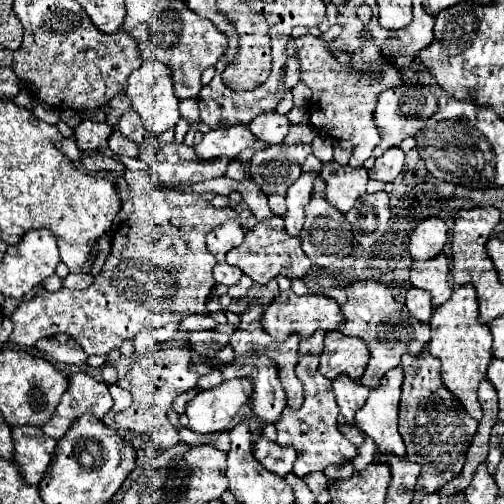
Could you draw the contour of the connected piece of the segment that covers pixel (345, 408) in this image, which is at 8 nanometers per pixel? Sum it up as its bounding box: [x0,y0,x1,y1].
[332,376,370,424]

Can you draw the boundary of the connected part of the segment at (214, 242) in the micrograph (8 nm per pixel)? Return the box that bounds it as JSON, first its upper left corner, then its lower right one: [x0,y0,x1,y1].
[206,220,244,262]

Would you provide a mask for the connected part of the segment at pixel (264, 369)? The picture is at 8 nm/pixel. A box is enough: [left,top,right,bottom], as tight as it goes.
[222,356,286,428]

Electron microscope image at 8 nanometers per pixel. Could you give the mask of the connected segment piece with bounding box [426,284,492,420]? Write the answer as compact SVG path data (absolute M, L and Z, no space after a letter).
M470 284L460 286L452 292L450 300L434 310L430 318L432 328L432 340L428 342L428 352L440 360L440 376L444 388L448 388L462 404L462 408L468 412L470 418L480 420L482 408L476 398L480 380L486 378L486 368L492 360L492 334L488 334L488 326L482 326L478 322L478 300L476 290L470 288Z

